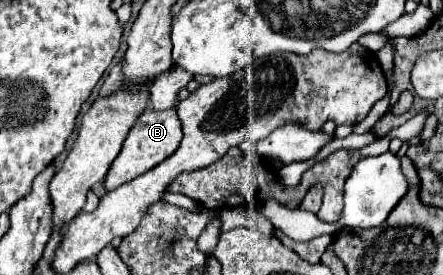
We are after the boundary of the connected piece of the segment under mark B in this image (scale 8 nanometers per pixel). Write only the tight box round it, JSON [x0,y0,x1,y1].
[104,108,182,192]

